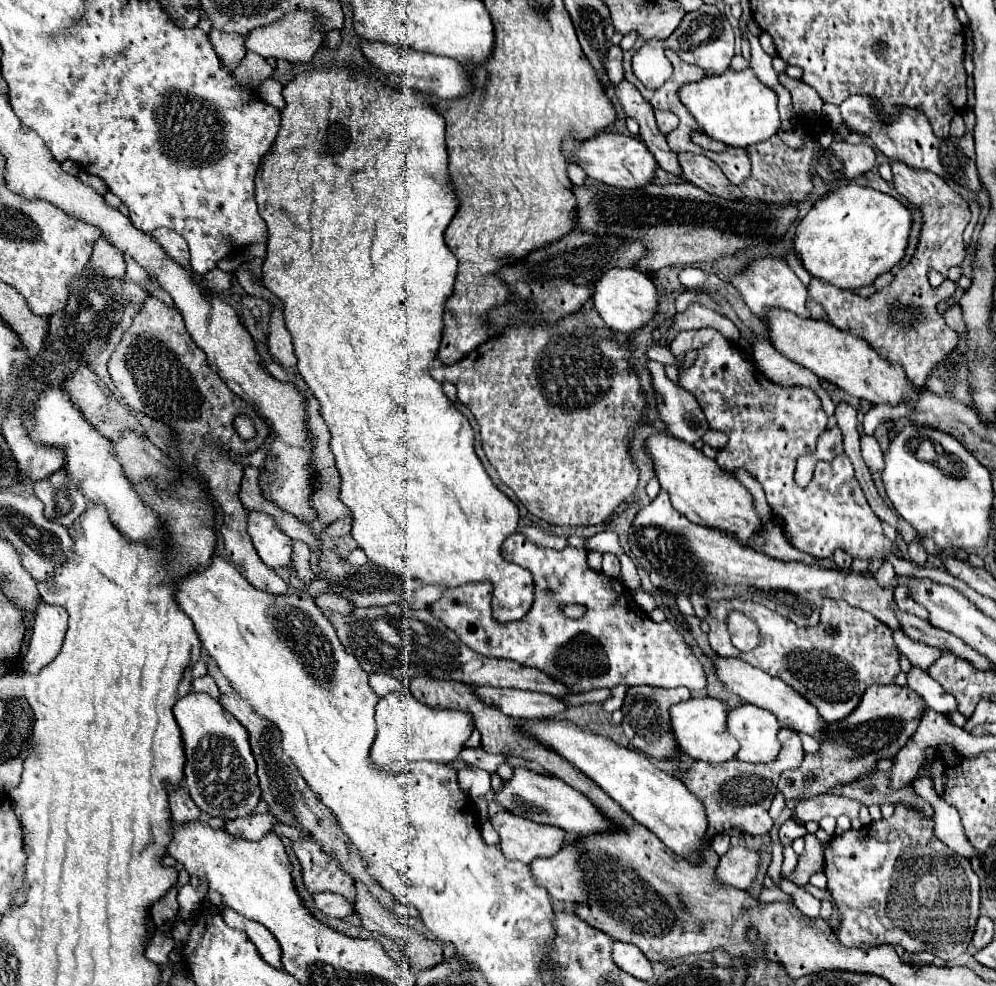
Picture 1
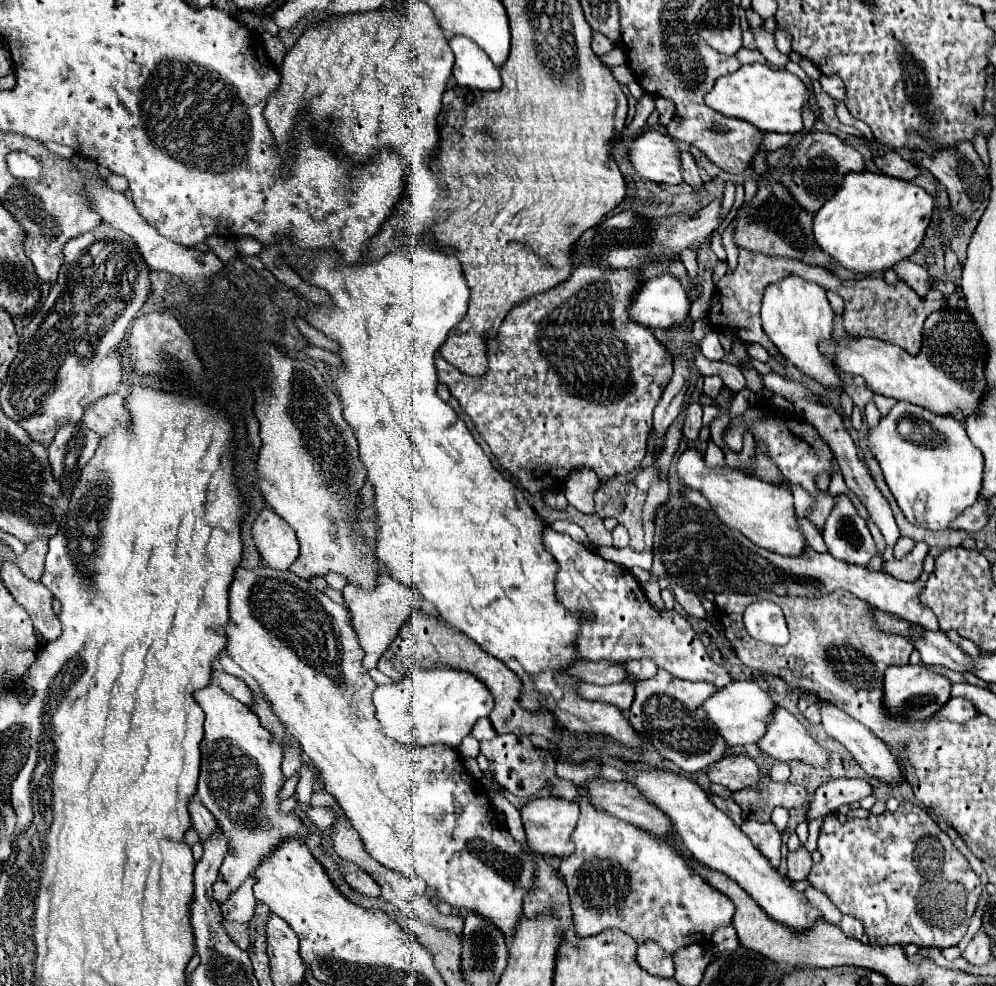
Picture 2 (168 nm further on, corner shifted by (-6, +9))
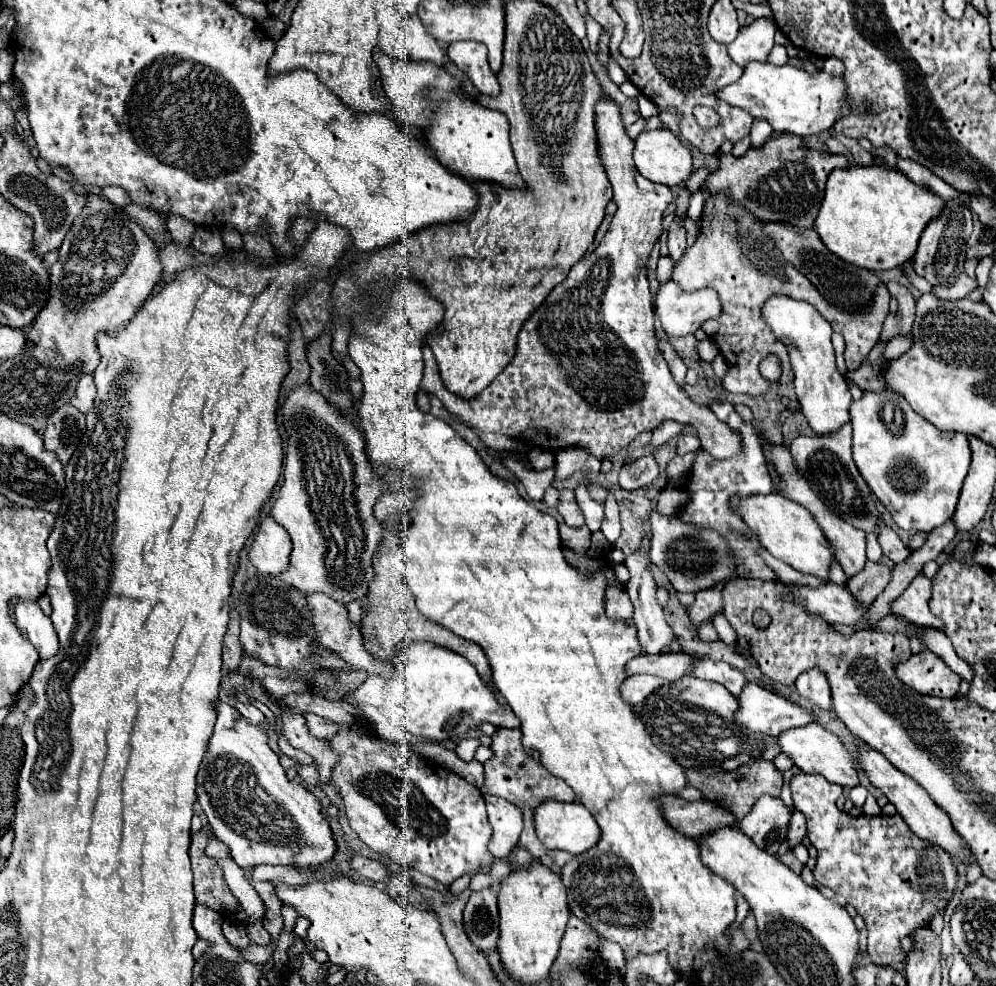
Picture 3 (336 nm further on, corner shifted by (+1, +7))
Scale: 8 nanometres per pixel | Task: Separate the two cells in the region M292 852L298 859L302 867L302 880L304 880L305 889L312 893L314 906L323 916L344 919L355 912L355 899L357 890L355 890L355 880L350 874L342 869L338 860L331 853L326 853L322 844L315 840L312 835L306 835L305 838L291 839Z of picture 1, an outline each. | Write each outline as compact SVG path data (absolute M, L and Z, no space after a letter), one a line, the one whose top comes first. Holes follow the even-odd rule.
M312 835L291 840L292 852L302 867L303 885L308 892L337 892L355 903L355 880L342 869L333 854L326 853Z
M337 892L312 893L312 898L314 898L315 908L320 910L324 914L323 916L344 919L345 916L350 916L355 912L355 903L346 900Z

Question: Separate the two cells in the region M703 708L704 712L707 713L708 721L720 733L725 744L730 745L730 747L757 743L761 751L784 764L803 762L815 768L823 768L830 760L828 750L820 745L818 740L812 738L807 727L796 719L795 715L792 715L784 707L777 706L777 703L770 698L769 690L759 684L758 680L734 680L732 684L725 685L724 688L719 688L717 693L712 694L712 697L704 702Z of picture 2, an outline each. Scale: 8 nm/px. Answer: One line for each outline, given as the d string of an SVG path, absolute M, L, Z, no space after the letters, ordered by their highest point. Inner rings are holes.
M749 679L734 680L732 684L719 688L718 692L712 694L703 704L708 721L730 747L757 743L767 733L776 707L777 703L770 698L769 690L759 684L758 680Z
M784 707L773 710L767 733L757 745L776 761L784 764L803 762L815 768L826 767L830 760L828 750L813 739L807 727Z

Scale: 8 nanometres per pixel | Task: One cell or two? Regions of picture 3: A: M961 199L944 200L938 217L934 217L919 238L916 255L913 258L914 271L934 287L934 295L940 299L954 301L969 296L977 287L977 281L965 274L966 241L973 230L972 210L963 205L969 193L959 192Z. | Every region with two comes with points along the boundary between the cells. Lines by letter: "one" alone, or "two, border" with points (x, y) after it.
A: one

